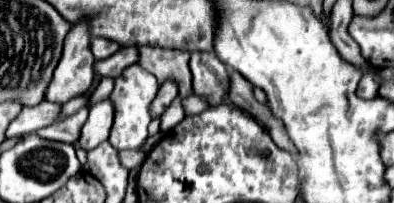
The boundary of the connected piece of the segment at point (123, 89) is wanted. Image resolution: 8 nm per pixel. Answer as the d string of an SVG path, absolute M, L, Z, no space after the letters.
M131 65L127 67L117 79L115 79L115 87L113 93L109 95L113 107L115 107L115 121L111 127L111 137L109 143L115 149L139 149L143 145L143 141L147 139L147 125L151 123L149 117L149 105L155 99L155 93L159 89L159 83L155 81L155 77L151 77L151 73L147 73L141 65Z

